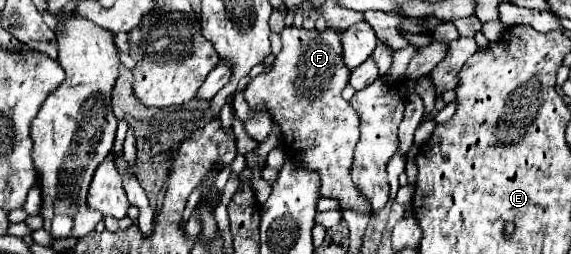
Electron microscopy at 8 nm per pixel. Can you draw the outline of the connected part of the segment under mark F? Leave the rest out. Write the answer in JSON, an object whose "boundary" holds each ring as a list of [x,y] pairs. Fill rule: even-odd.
{"boundary":[[[285,28],[281,32],[283,48],[269,72],[249,82],[245,100],[249,106],[267,104],[275,122],[285,136],[285,148],[301,166],[319,172],[321,194],[341,200],[341,208],[371,212],[369,202],[355,190],[349,170],[353,148],[359,140],[359,114],[341,98],[349,82],[349,70],[343,66],[339,32],[325,30],[323,34],[303,28]]]}

